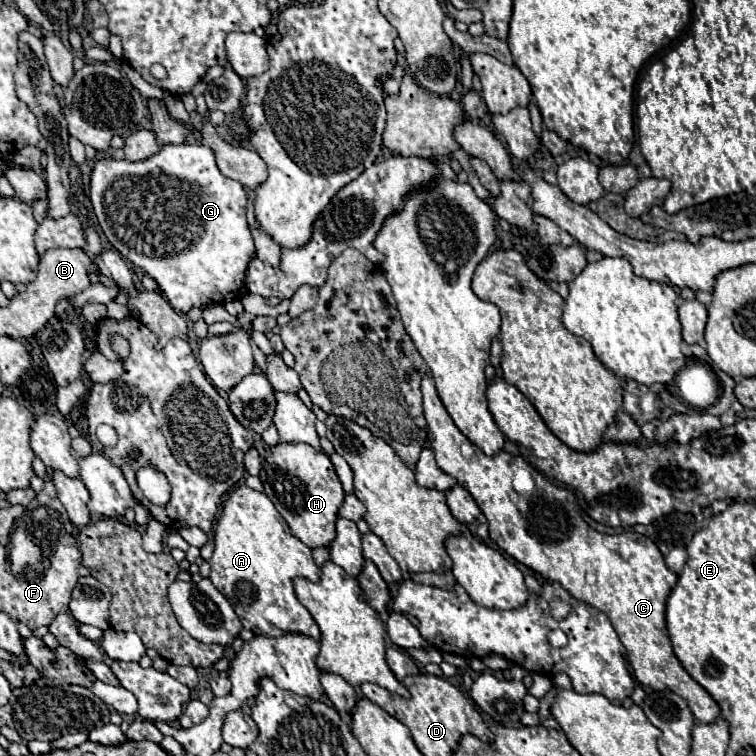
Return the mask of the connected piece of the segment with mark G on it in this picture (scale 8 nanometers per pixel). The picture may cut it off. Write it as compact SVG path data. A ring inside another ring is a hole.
M203 144L163 146L155 156L139 162L101 158L91 172L89 198L97 222L113 248L149 274L175 310L187 312L191 306L203 308L225 298L239 298L247 264L255 256L245 218L247 194L239 182L219 172L211 148Z

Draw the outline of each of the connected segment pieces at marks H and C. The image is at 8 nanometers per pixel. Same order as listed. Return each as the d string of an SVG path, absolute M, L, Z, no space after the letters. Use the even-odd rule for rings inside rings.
M301 442L277 444L273 448L267 448L263 458L267 466L261 468L259 478L263 482L265 494L289 524L289 530L309 548L329 546L335 538L337 510L345 496L331 458Z
M423 378L421 392L423 414L437 464L471 492L487 518L489 536L497 542L497 546L541 576L559 582L577 600L605 612L627 650L629 664L639 684L653 690L673 690L687 700L697 722L709 724L719 718L717 702L683 670L673 654L665 624L665 604L677 582L677 574L665 566L659 548L649 538L635 532L623 534L629 536L623 538L621 534L611 536L589 528L589 524L581 518L577 496L567 488L549 484L543 476L537 480L537 496L519 496L511 486L511 474L513 468L523 468L527 462L505 450L495 456L487 456L475 448L451 422L447 410L443 410L433 378Z

